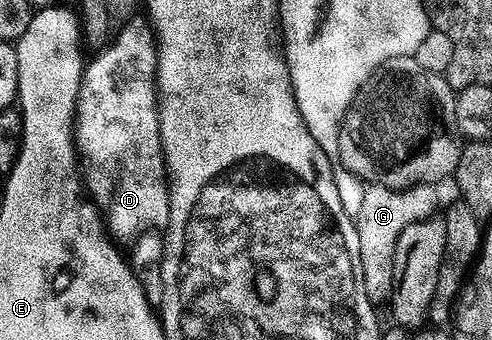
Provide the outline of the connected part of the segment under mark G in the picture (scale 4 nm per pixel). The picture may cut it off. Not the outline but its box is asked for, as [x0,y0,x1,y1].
[353,183,440,296]

